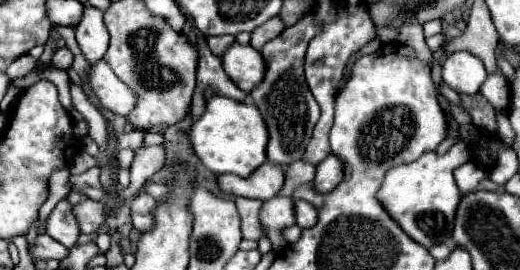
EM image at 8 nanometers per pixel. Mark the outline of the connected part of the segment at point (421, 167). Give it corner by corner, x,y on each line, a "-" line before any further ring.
457,142
447,154
427,152
411,164
391,168
385,174
383,186
377,194
391,218
421,246
429,248
439,242
451,242
451,230
455,222
455,210
459,206
461,192
453,180
453,170
471,160
471,150
465,142

